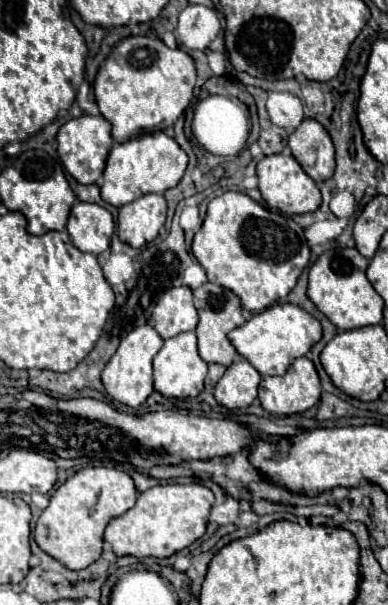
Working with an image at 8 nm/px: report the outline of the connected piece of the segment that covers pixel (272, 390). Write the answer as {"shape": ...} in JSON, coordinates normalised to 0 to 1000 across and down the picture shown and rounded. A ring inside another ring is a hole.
{"shape":[[[765,592],[735,621],[683,621],[668,635],[673,671],[698,684],[776,684],[827,655],[822,618],[796,592]]]}

